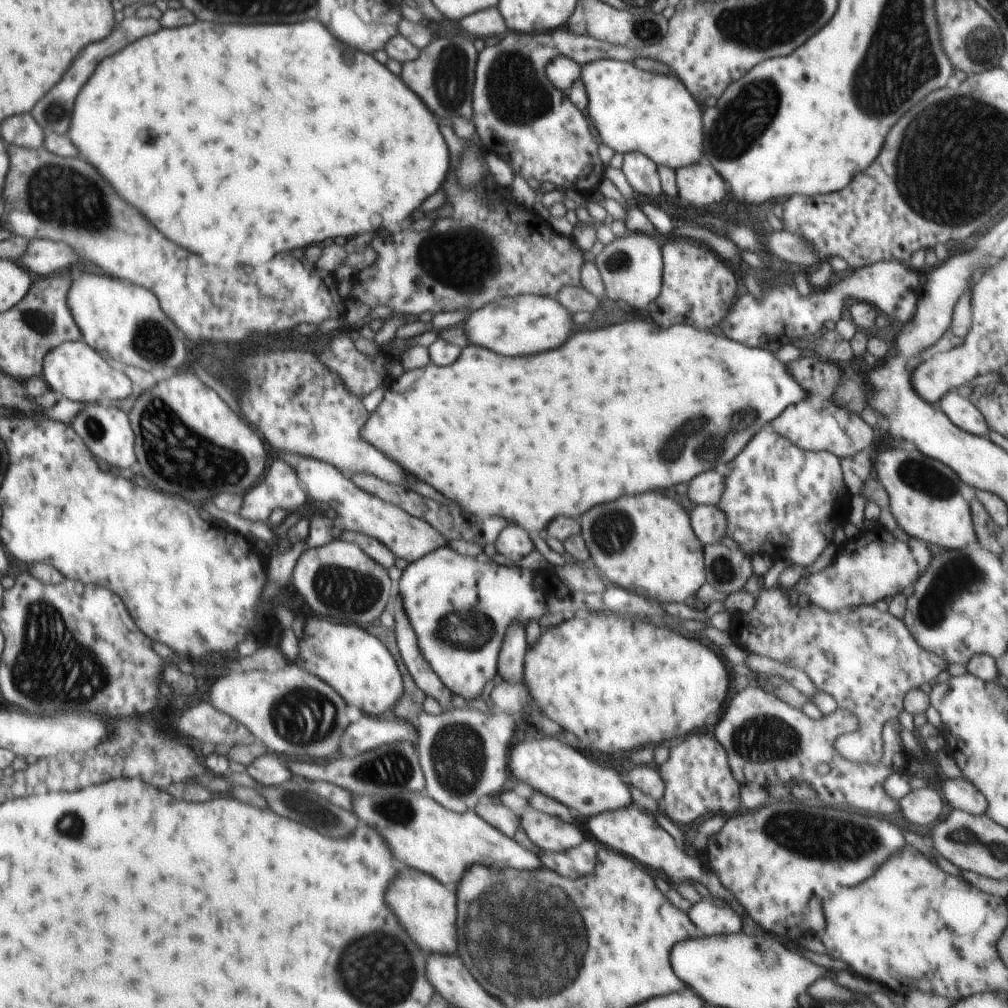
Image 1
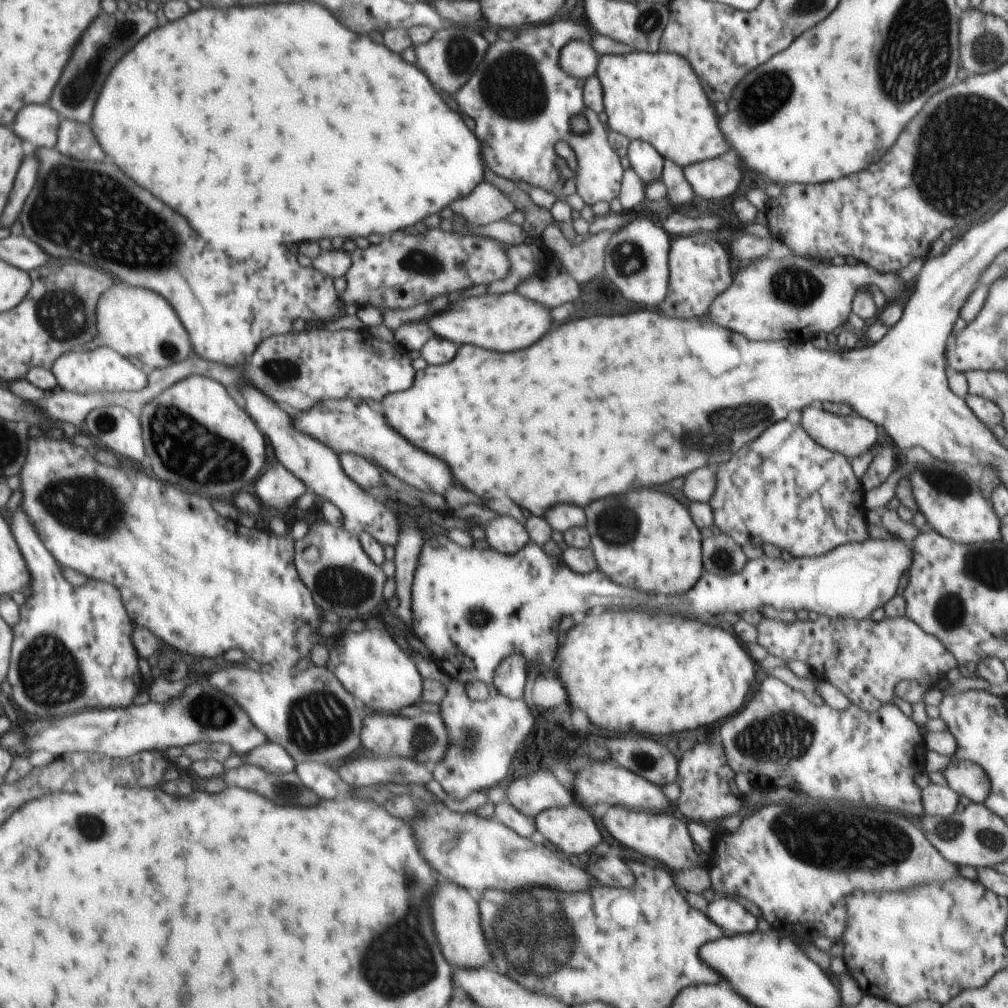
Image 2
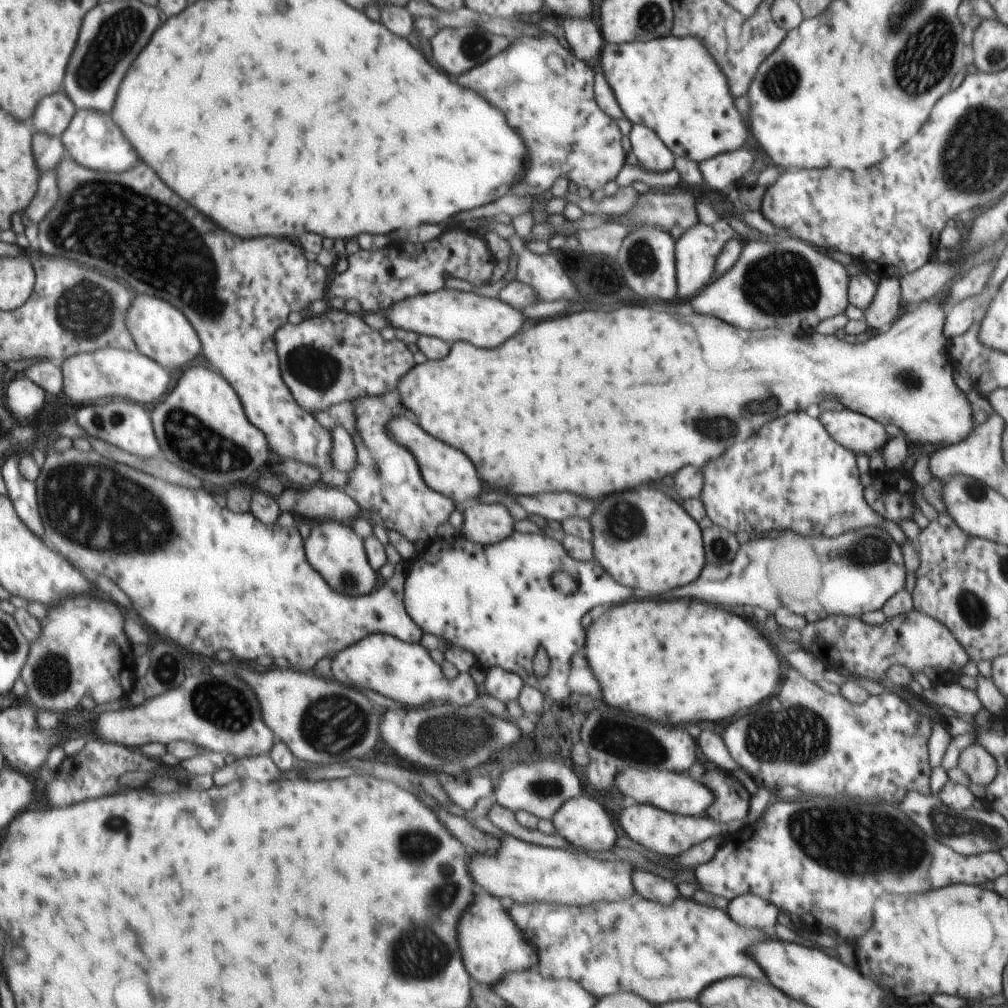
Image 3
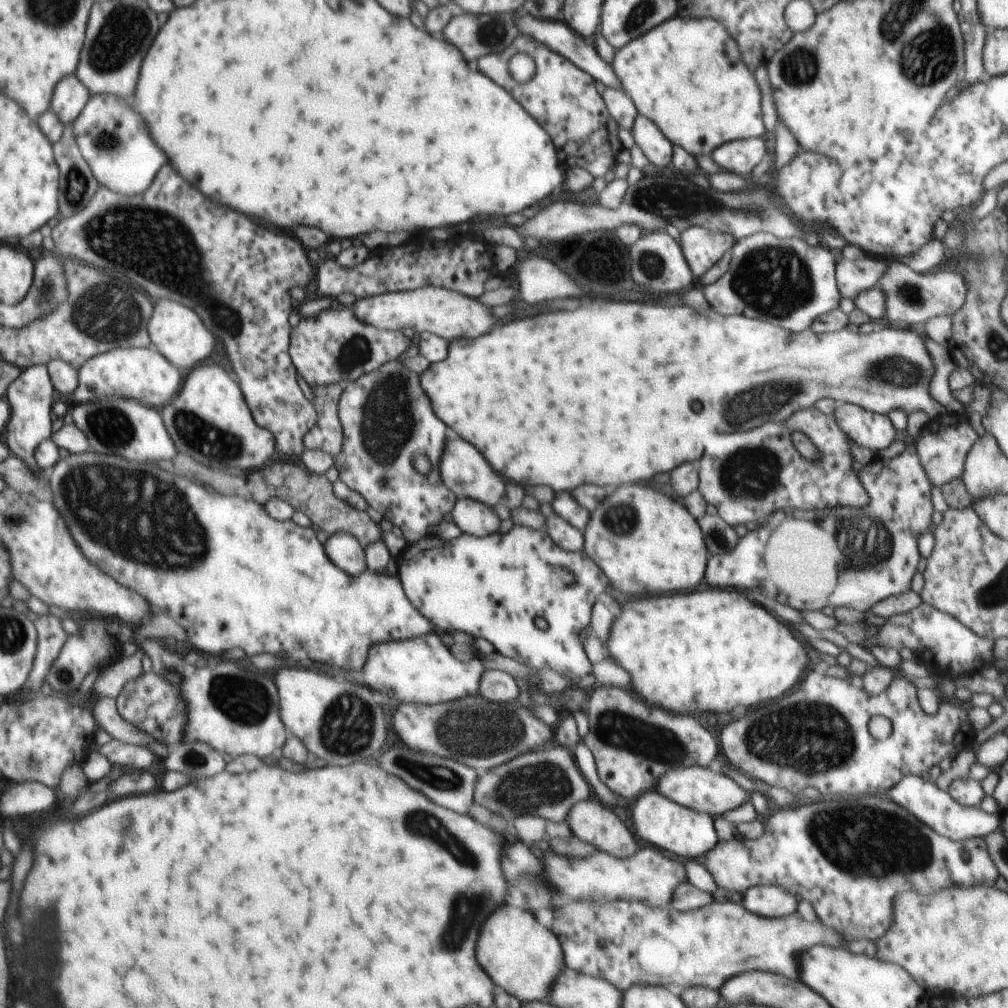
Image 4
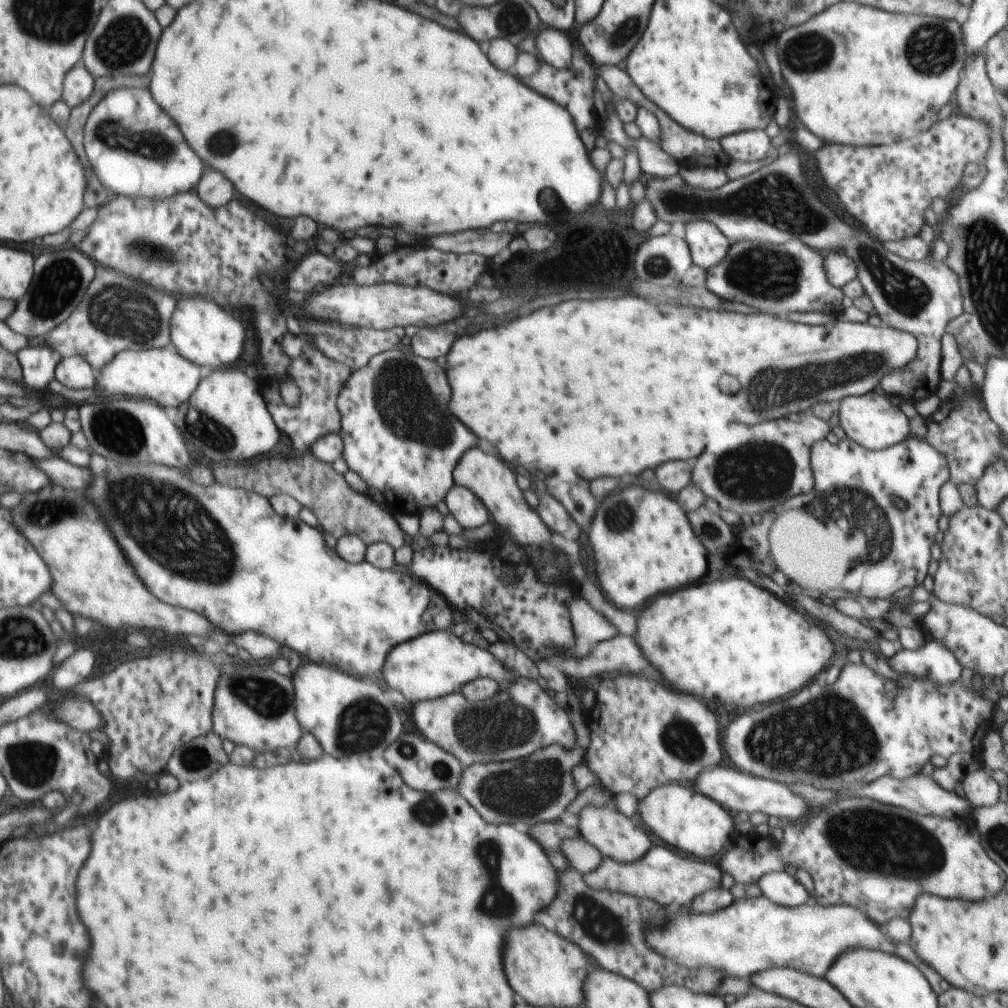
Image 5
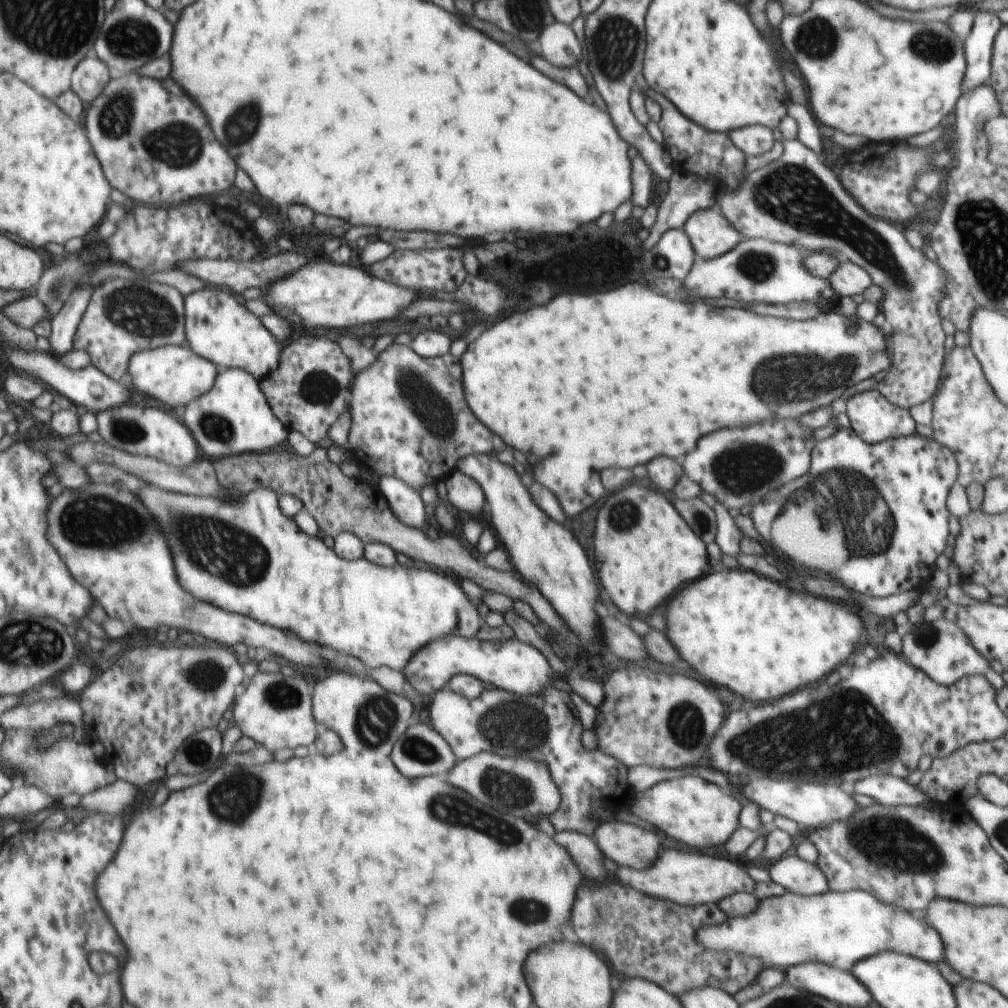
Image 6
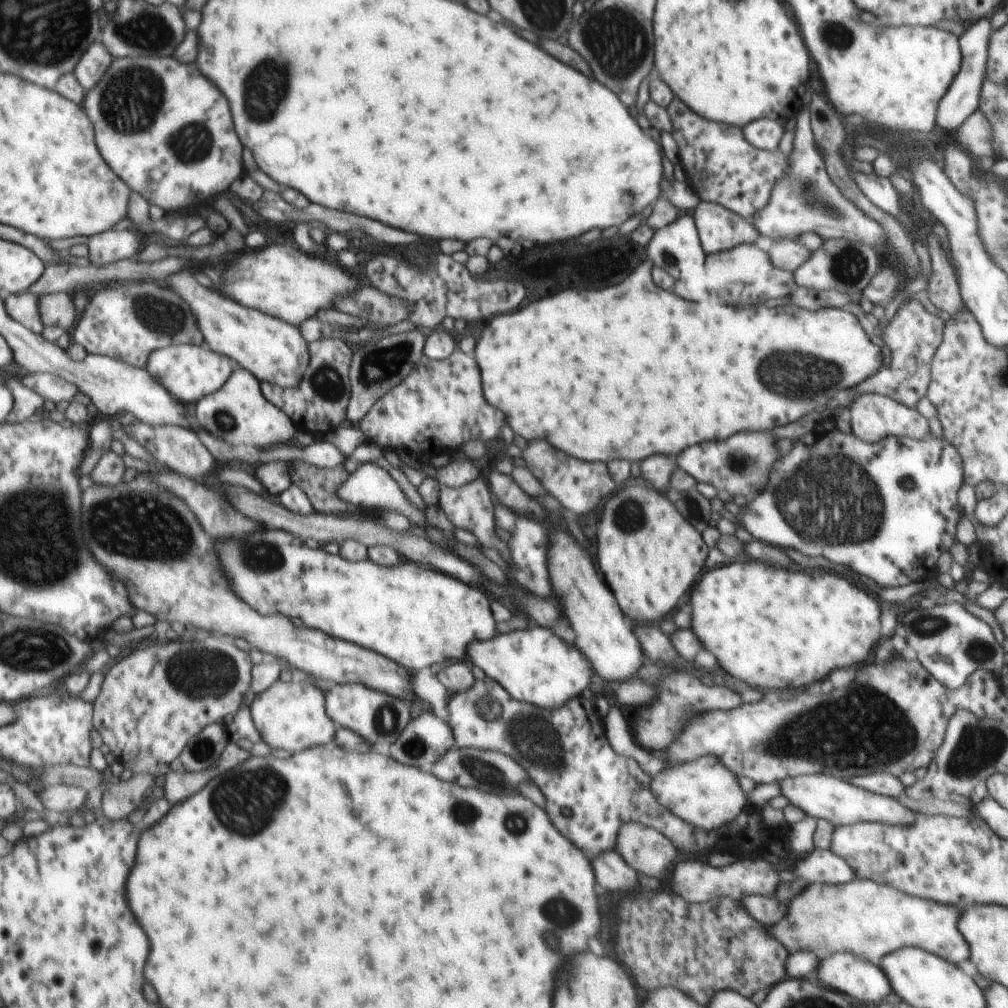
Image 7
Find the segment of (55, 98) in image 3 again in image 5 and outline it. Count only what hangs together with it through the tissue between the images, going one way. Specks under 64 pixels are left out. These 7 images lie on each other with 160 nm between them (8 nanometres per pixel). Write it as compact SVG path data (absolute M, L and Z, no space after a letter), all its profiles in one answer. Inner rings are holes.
M78 64L72 67L64 77L62 100L71 109L87 105L87 100L95 87L95 80L84 65Z

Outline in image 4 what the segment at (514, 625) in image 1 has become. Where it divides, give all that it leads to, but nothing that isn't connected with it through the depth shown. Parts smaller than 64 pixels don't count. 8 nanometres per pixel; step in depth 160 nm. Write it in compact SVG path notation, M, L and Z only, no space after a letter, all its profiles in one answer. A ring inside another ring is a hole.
M499 670L484 671L478 688L480 695L495 703L514 703L520 694L516 680Z

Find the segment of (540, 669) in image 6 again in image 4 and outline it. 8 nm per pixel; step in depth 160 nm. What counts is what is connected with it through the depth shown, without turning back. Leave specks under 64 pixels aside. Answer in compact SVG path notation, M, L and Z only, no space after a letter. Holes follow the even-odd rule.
M426 634L414 640L380 642L380 646L372 646L361 678L370 690L384 692L400 703L435 705L478 695L484 671L480 658L474 656L467 662L459 662L436 634Z

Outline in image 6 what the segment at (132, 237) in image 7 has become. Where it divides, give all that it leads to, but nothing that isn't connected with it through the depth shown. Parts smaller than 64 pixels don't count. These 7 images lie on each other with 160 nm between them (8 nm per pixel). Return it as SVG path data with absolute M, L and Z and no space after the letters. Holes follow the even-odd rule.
M82 285L78 287L70 300L51 320L51 333L47 336L50 343L49 352L58 359L73 349L73 338L78 323L86 310L90 295L95 288Z

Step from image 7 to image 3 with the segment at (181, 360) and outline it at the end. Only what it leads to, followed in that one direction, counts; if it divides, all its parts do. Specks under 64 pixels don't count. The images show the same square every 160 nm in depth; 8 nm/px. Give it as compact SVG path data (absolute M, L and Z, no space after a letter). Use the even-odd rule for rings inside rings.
M106 347L91 353L78 353L63 360L60 368L63 376L61 391L76 404L90 405L94 400L105 396L146 404L164 396L170 384L170 372L137 350Z

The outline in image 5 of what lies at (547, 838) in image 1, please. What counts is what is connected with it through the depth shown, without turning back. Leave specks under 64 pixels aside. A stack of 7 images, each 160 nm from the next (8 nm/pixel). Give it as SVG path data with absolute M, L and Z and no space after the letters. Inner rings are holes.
M586 805L576 817L570 819L570 823L578 830L580 836L587 839L604 857L614 859L616 862L626 864L636 862L653 847L648 834L634 825L630 817L615 810L615 807L612 808L612 805L605 807Z

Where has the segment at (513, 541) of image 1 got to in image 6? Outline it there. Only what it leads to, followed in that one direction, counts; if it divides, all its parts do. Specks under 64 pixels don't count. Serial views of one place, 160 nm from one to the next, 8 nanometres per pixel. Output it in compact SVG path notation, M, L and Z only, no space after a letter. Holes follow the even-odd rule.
M456 470L445 478L447 498L464 514L482 518L484 498L482 487L469 476Z

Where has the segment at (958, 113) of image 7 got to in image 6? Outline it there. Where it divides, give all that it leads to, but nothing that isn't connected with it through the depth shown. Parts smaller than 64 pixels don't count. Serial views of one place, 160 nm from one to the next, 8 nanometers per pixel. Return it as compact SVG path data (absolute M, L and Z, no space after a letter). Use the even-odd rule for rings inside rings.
M982 11L974 14L972 26L963 41L966 70L961 84L962 91L988 83L993 40L1002 25L998 15Z

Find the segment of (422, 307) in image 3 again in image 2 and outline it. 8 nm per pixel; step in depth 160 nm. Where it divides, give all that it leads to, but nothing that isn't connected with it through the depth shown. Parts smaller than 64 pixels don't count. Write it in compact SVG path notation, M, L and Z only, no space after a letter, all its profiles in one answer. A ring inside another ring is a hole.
M515 290L493 296L481 295L460 300L450 300L451 307L440 311L437 316L426 316L427 323L438 337L442 337L457 345L473 344L486 350L496 352L512 352L524 350L536 344L552 326L552 316L546 305L524 298Z

